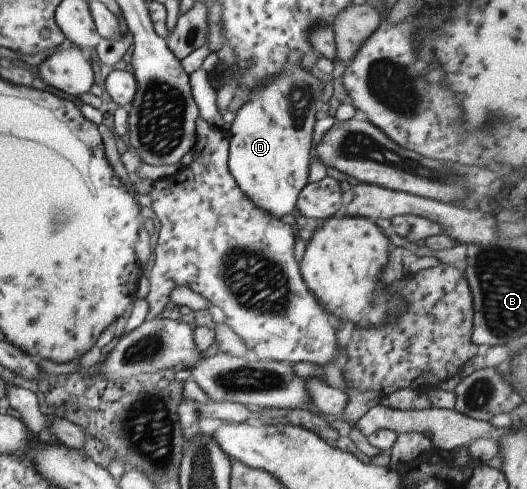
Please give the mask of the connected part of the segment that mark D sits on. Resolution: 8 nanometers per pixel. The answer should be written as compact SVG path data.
M287 62L285 71L280 76L273 78L264 88L257 88L246 94L245 105L237 111L236 118L227 132L230 141L230 174L253 205L278 220L291 215L294 209L297 209L300 193L308 184L316 106L322 98L324 87L320 75L301 69L300 63L292 65Z

